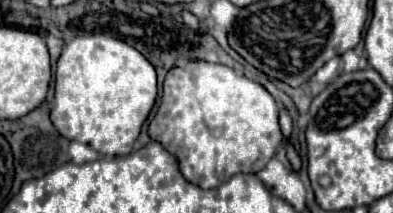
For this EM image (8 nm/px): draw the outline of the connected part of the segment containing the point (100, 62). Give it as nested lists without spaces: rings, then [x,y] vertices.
[[[105,34],[77,36],[63,46],[57,60],[55,104],[49,116],[63,138],[89,144],[101,156],[127,156],[155,98],[157,74],[141,52]]]

